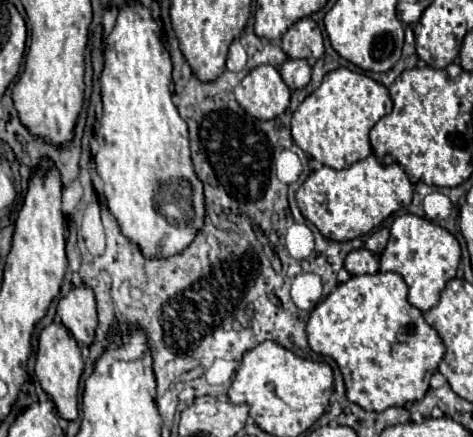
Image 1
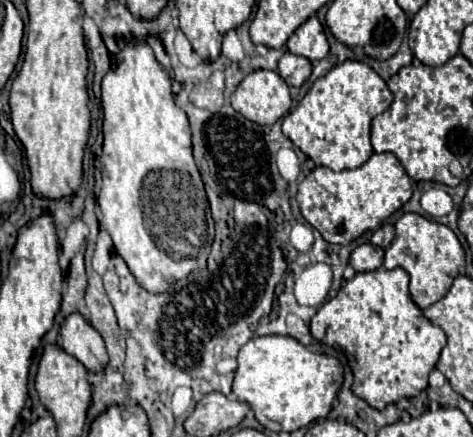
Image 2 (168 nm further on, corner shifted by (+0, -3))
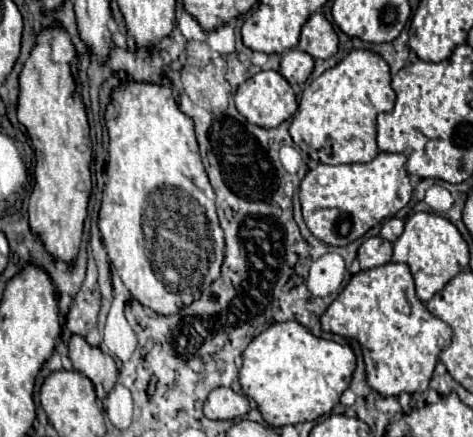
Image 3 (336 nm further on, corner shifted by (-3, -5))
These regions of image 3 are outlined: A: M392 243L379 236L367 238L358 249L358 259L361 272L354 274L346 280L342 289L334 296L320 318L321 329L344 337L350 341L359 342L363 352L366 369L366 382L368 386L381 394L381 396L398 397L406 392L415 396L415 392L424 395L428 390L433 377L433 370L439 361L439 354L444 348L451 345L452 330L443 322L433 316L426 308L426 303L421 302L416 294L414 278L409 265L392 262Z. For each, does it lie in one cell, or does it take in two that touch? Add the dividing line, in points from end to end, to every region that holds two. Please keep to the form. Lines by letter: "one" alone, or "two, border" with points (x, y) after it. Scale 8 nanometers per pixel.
A: two, border (390, 261), (376, 266), (362, 270)

